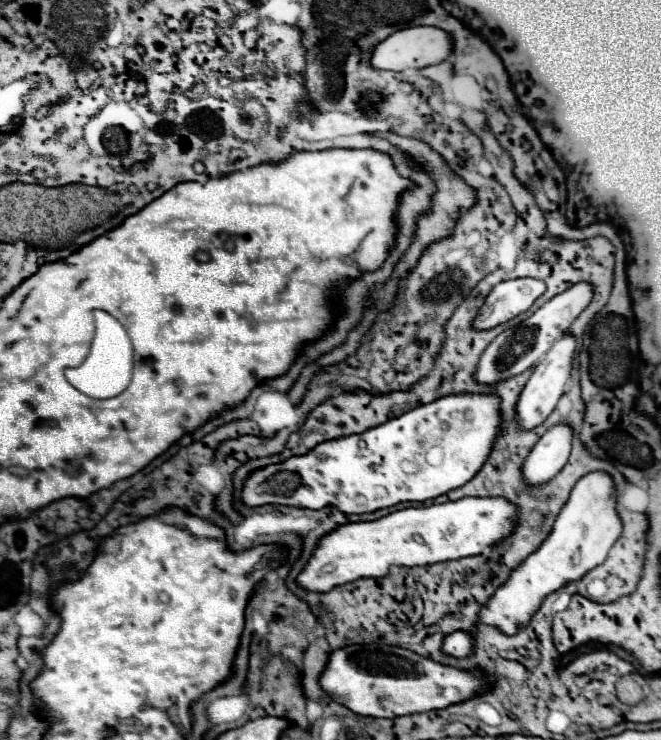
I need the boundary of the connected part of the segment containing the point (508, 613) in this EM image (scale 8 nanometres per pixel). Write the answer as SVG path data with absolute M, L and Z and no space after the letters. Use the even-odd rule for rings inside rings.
M593 471L593 473L587 473L585 477L581 477L577 481L577 485L573 487L571 495L569 495L569 501L565 503L565 507L561 509L555 525L553 525L553 531L551 535L543 541L541 549L535 551L533 555L529 555L513 573L511 577L507 579L505 585L501 585L495 595L489 599L489 603L481 609L481 621L483 623L489 623L489 625L495 625L497 629L501 629L503 633L507 635L513 635L519 627L525 627L531 619L531 615L539 609L541 601L557 591L559 587L567 585L569 581L575 581L575 579L581 579L587 571L591 571L593 567L601 565L605 559L607 559L607 553L611 549L611 545L619 539L621 531L623 531L623 523L621 523L621 517L617 513L617 487L615 487L615 481L609 473L605 471Z

